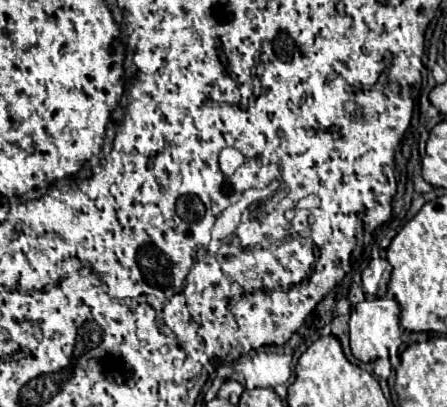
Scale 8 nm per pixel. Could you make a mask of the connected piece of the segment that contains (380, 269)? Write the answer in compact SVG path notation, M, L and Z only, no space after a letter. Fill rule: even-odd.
M375 258L369 262L369 266L363 270L363 292L371 296L385 296L389 276L391 276L391 264L385 258Z

